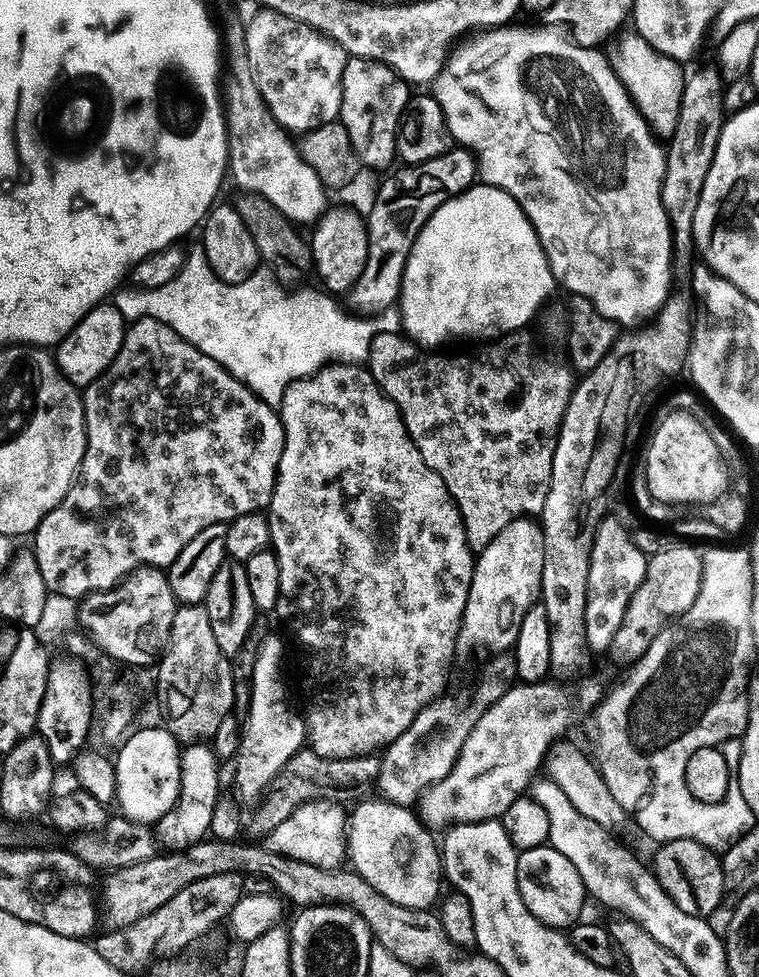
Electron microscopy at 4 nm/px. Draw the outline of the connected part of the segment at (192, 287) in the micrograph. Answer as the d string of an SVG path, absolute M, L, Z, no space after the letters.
M203 250L189 251L185 255L180 273L165 285L121 287L115 293L114 303L125 321L141 320L147 316L158 318L158 322L173 328L186 342L202 350L202 354L214 358L214 362L223 366L231 376L237 376L242 381L247 381L248 376L256 370L256 350L264 350L270 358L279 355L286 361L285 381L291 382L299 380L301 376L311 376L316 369L323 367L324 361L331 357L328 355L346 353L348 343L352 340L351 322L332 312L326 301L316 300L314 293L292 292L287 296L283 286L263 270L253 272L240 284L227 284L216 277Z

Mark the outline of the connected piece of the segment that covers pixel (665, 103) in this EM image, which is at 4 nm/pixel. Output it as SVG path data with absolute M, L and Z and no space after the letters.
M628 31L619 37L620 49L616 52L616 60L614 56L616 77L624 83L624 88L632 97L633 104L643 114L649 129L655 135L657 132L658 135L664 136L663 138L671 138L678 126L678 110L682 102L686 72L680 69L681 61L673 60L671 56L663 56L651 48L639 32Z

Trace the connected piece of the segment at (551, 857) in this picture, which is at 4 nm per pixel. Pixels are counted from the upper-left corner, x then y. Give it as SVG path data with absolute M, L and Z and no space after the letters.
M551 846L523 849L516 857L516 881L528 909L548 927L564 930L581 919L586 889L576 867L558 850Z

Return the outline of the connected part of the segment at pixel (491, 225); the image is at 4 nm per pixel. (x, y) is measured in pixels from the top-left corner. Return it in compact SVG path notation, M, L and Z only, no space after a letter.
M477 183L438 206L416 236L408 255L406 273L407 339L425 349L436 350L439 344L456 340L459 336L492 336L495 332L512 332L534 320L552 284L554 277L546 254L518 202L492 184Z

